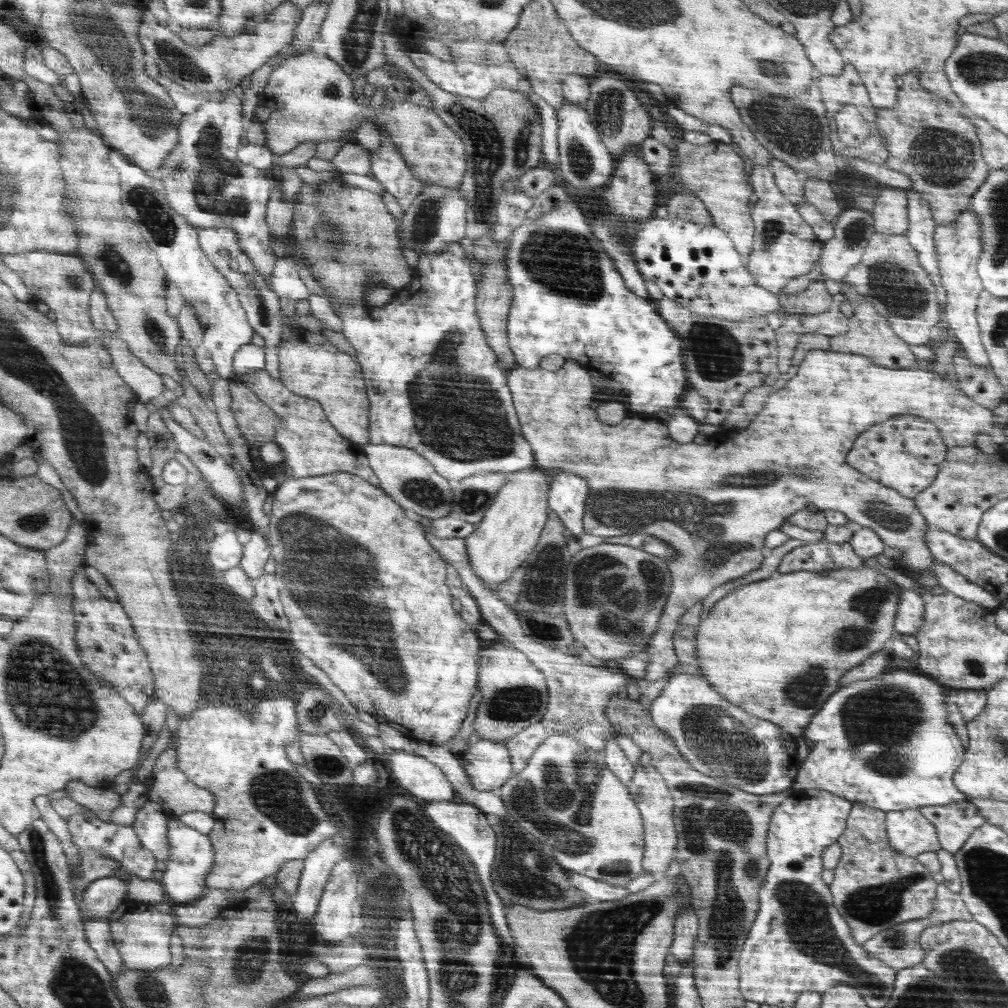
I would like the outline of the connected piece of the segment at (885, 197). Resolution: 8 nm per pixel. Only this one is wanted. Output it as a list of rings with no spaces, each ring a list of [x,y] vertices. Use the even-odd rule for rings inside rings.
[[[894,187],[882,189],[872,215],[876,233],[884,237],[906,234],[909,228],[908,191]]]

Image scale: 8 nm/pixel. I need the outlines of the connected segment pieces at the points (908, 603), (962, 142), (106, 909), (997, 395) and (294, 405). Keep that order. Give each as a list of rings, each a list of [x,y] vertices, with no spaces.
[[[901,589],[897,607],[897,632],[915,636],[925,622],[925,598],[920,592]]]
[[[910,72],[910,76],[902,76],[902,80],[898,102],[893,107],[877,109],[881,137],[889,144],[890,155],[885,165],[910,177],[912,186],[909,190],[922,193],[926,198],[937,225],[954,223],[961,212],[968,208],[973,194],[989,175],[990,168],[982,152],[981,139],[974,124],[970,124],[950,101],[931,93],[921,83],[916,72]]]
[[[116,875],[94,881],[81,899],[83,921],[96,917],[109,917],[129,899],[130,890],[127,882]]]
[[[960,352],[954,358],[953,364],[960,390],[972,401],[989,409],[1004,402],[1005,392],[992,371],[978,367]]]
[[[266,369],[237,375],[235,380],[249,386],[252,393],[257,394],[264,404],[269,405],[277,416],[281,417],[275,442],[284,450],[285,467],[291,468],[292,472],[290,474],[281,473],[277,477],[279,485],[282,484],[283,479],[301,479],[336,472],[354,473],[369,481],[370,484],[380,484],[376,473],[369,468],[368,458],[362,452],[363,447],[348,440],[330,424],[318,401],[290,392],[279,380],[272,378]]]

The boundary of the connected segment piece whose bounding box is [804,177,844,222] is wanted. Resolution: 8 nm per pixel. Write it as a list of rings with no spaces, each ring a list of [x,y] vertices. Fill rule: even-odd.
[[[807,177],[804,185],[805,200],[812,203],[830,221],[836,222],[836,218],[844,210],[840,200],[832,189],[833,183],[814,177]]]

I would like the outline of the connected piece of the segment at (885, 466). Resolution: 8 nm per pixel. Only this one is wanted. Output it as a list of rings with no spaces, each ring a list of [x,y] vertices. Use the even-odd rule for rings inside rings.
[[[896,415],[870,427],[870,432],[862,432],[862,440],[858,440],[850,450],[847,464],[913,499],[933,484],[947,455],[945,440],[935,424],[921,416]]]

